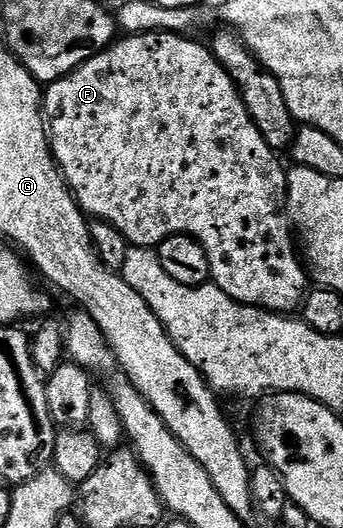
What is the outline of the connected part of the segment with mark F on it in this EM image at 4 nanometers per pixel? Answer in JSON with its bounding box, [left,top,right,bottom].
[43,31,309,314]

